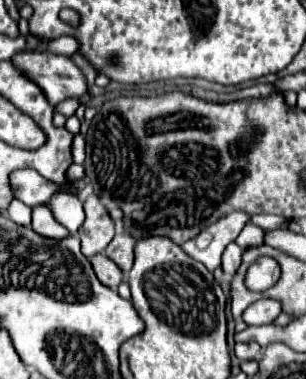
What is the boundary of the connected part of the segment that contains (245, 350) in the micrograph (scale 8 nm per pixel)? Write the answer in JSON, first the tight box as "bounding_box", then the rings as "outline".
{"bounding_box":[236,342,260,362],"outline":[[[238,342],[238,344],[236,344],[236,356],[238,356],[242,362],[244,362],[244,360],[254,360],[256,354],[258,354],[258,350],[260,350],[260,346],[258,346],[256,342],[248,342],[248,344]]]}

